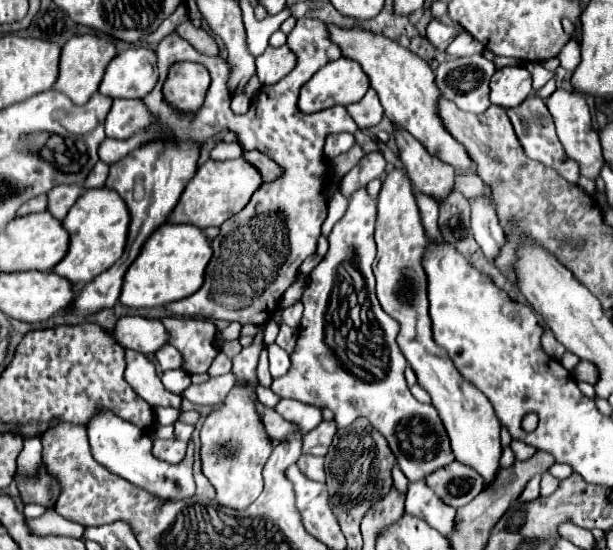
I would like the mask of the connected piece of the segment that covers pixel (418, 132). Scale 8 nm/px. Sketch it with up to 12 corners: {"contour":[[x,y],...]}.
{"contour":[[326,24],[384,114],[430,154],[474,162],[438,118],[432,68],[398,42]]}

